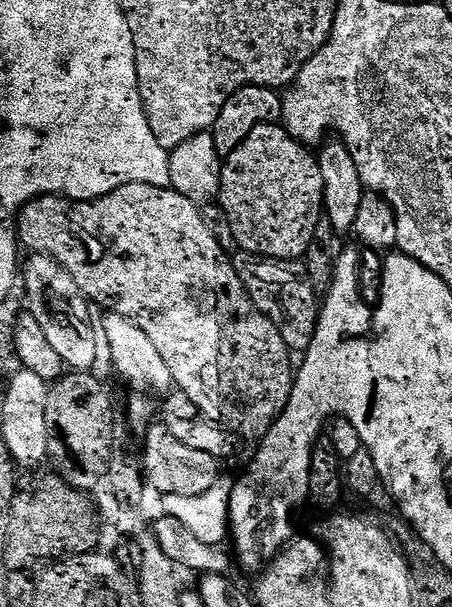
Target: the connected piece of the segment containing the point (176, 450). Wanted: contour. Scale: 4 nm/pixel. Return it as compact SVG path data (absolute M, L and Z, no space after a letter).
M156 422L142 437L143 456L141 455L141 471L146 483L160 497L179 496L196 497L207 493L216 484L221 475L221 466L211 454L202 453L201 450L190 449L183 442L173 438L169 430L161 422Z

